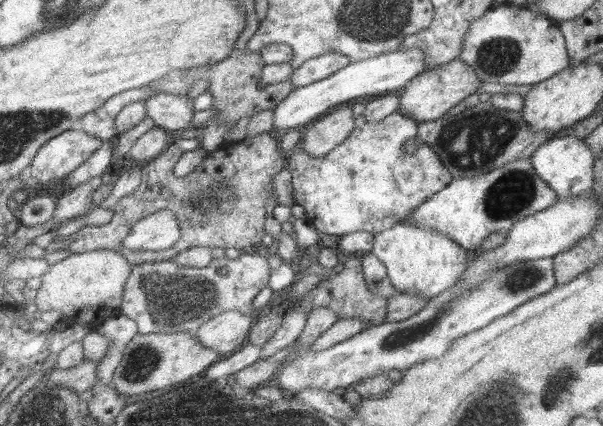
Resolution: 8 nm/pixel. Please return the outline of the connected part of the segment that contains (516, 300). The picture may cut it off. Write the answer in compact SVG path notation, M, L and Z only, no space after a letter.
M552 258L537 260L515 261L501 268L494 268L477 284L469 288L463 288L463 283L458 280L448 289L431 297L421 311L402 321L384 321L378 325L370 326L359 331L356 335L324 349L324 351L307 351L302 357L285 365L278 379L278 385L290 396L298 396L305 387L315 387L324 391L332 391L336 387L346 388L367 377L376 375L387 376L391 371L406 371L415 363L425 359L432 359L444 355L451 343L458 337L472 333L484 325L488 325L492 319L500 315L506 316L512 309L522 305L525 301L546 293L555 286Z

